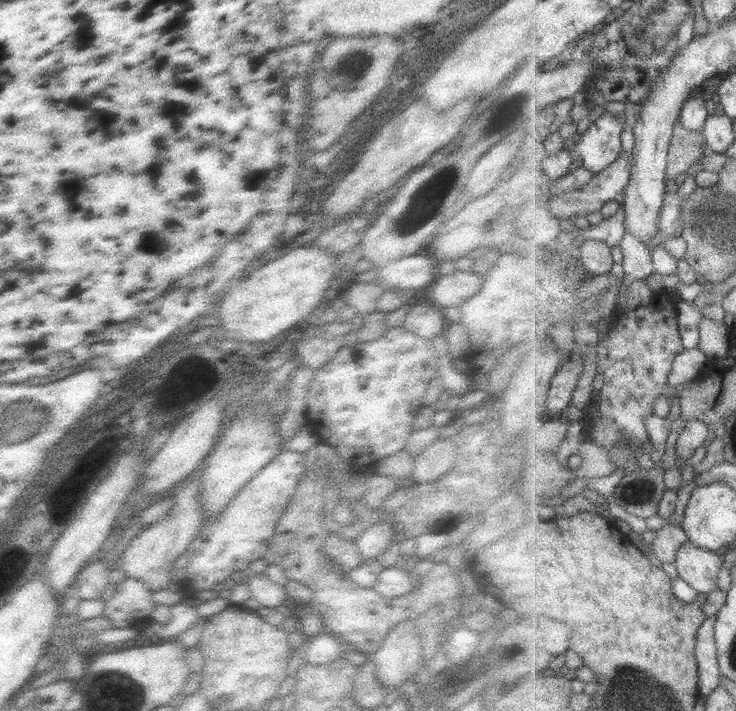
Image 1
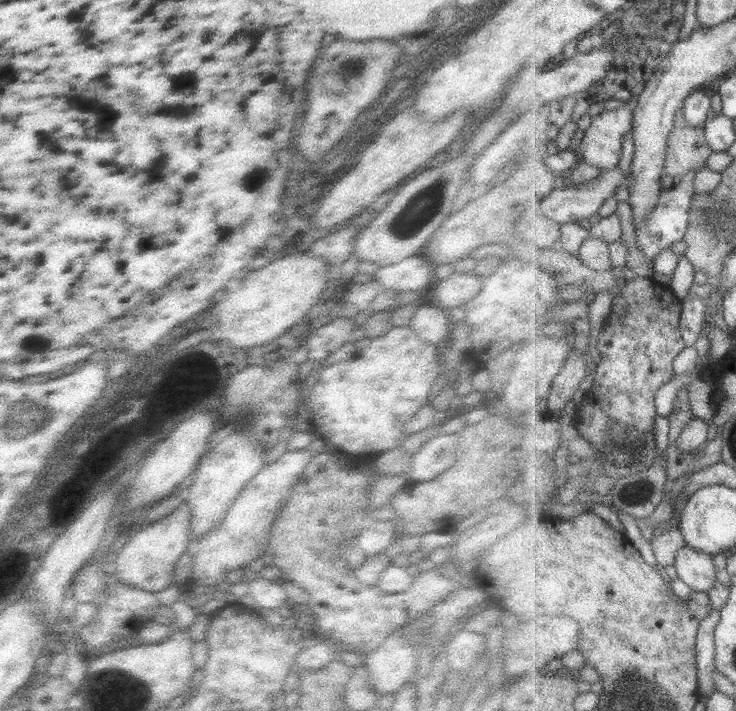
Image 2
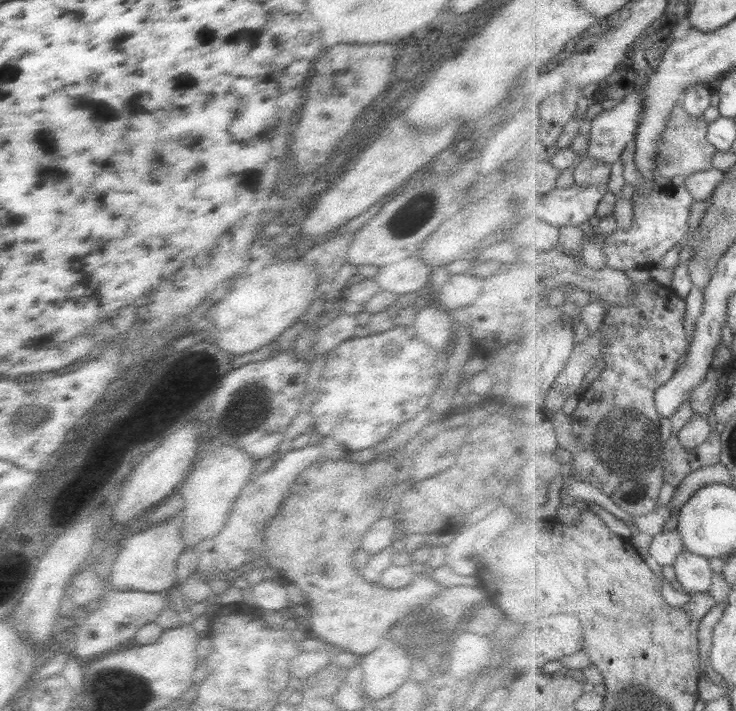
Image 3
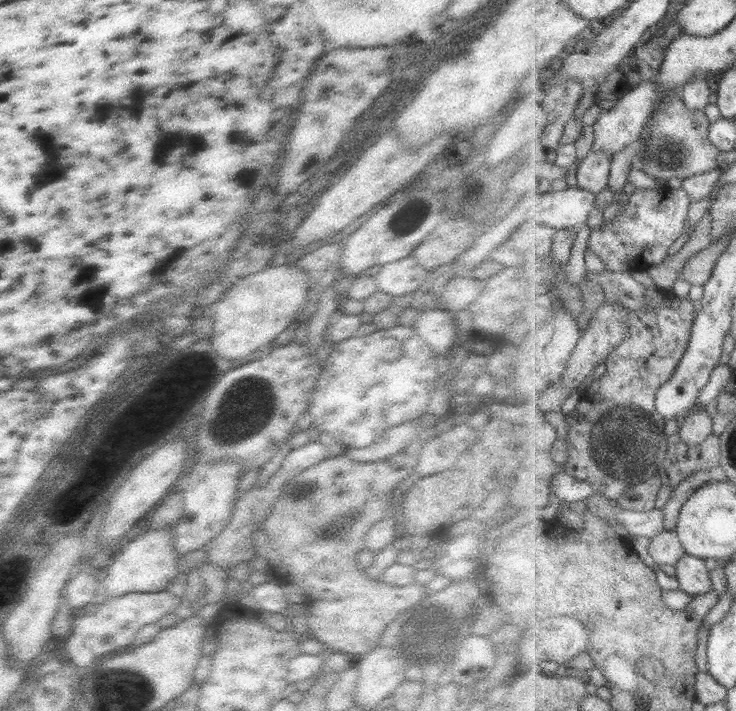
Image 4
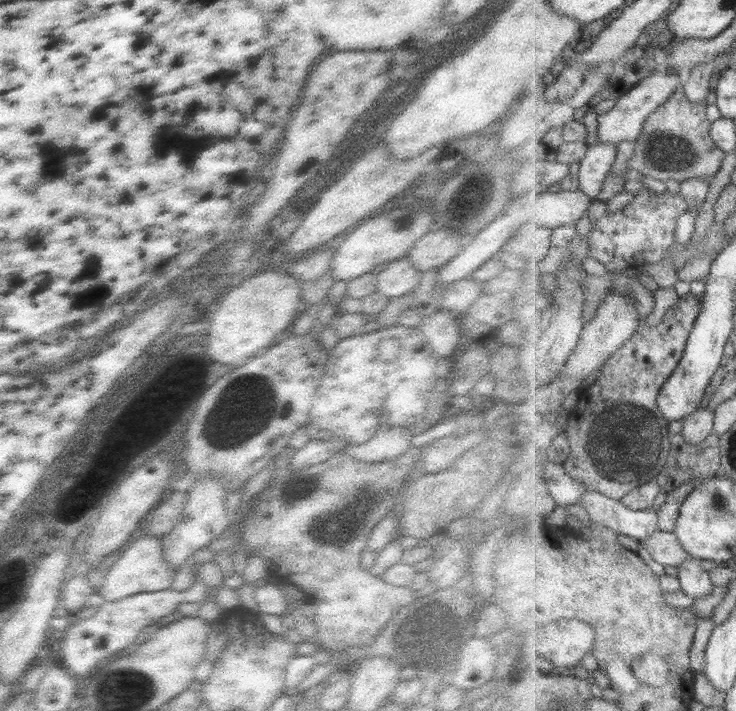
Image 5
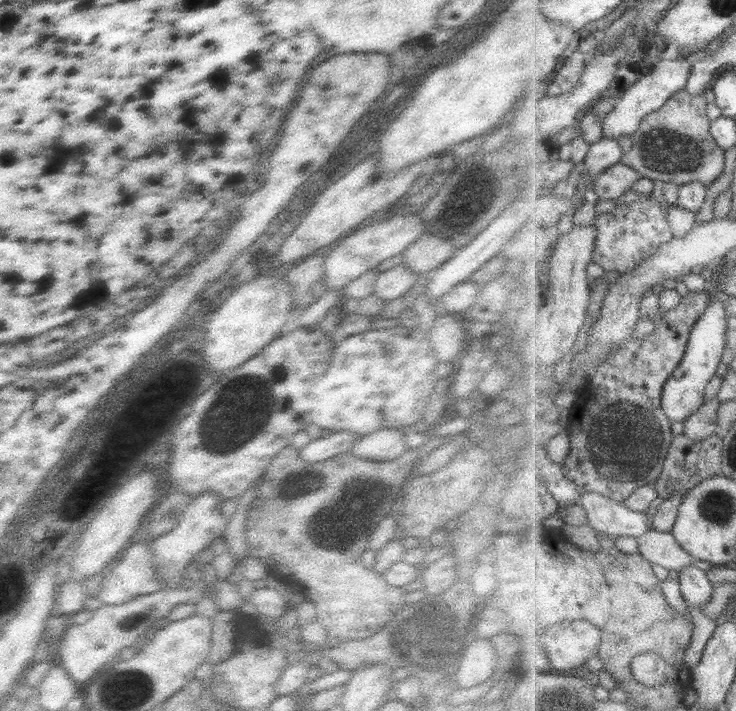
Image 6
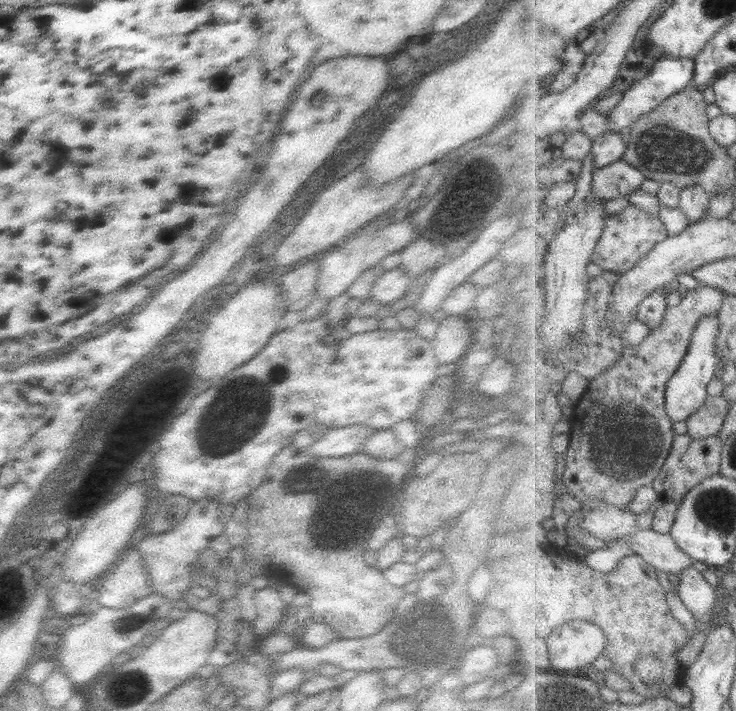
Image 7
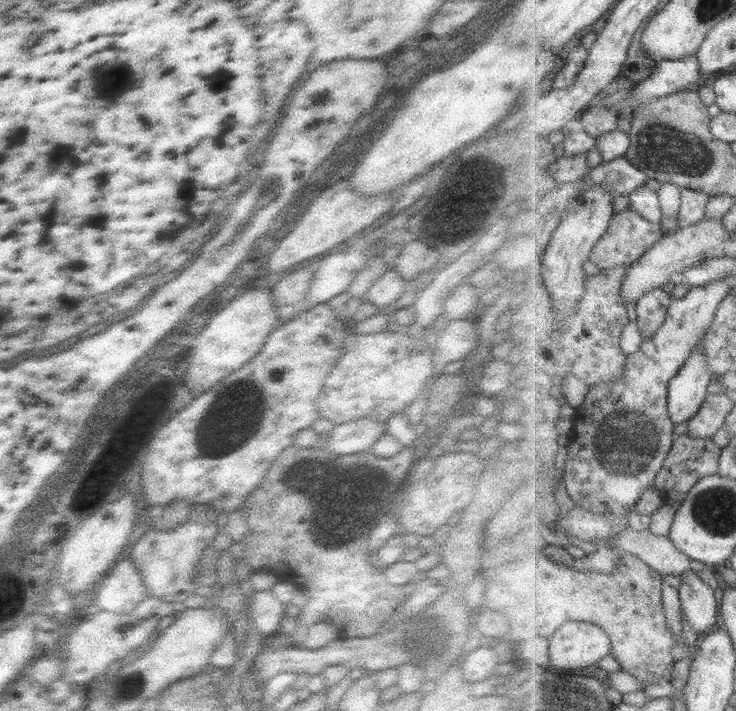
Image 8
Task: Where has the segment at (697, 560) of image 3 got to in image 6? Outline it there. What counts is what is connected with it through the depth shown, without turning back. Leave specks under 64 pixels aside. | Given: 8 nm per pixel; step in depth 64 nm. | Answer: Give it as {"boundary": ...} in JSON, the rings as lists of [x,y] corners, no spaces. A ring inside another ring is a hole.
{"boundary":[[[690,565],[678,577],[681,581],[682,593],[690,605],[702,609],[702,606],[713,599],[716,584],[712,582],[711,575],[706,571],[701,570],[696,565]]]}

